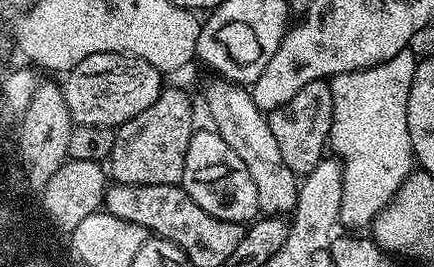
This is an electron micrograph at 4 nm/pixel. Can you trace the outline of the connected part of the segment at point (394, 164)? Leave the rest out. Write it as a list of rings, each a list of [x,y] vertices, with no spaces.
[[[404,50],[376,68],[364,68],[361,72],[338,72],[330,77],[333,122],[329,148],[336,152],[332,153],[343,165],[339,224],[347,227],[344,229],[366,229],[413,171],[411,139],[407,133],[407,107],[416,63],[417,56],[411,50]]]

